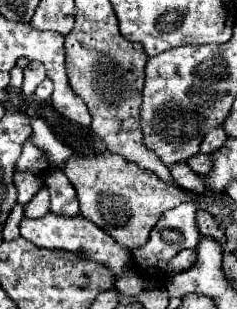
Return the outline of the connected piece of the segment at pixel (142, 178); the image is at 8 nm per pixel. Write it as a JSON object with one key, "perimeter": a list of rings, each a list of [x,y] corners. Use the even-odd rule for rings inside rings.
{"perimeter":[[[108,151],[98,155],[96,159],[70,157],[62,171],[78,193],[80,213],[96,225],[100,225],[106,233],[110,233],[110,237],[114,237],[126,249],[146,243],[150,231],[154,229],[164,211],[194,199],[194,195],[186,193],[178,185],[160,181],[148,169],[128,163],[126,159],[112,155]]]}

